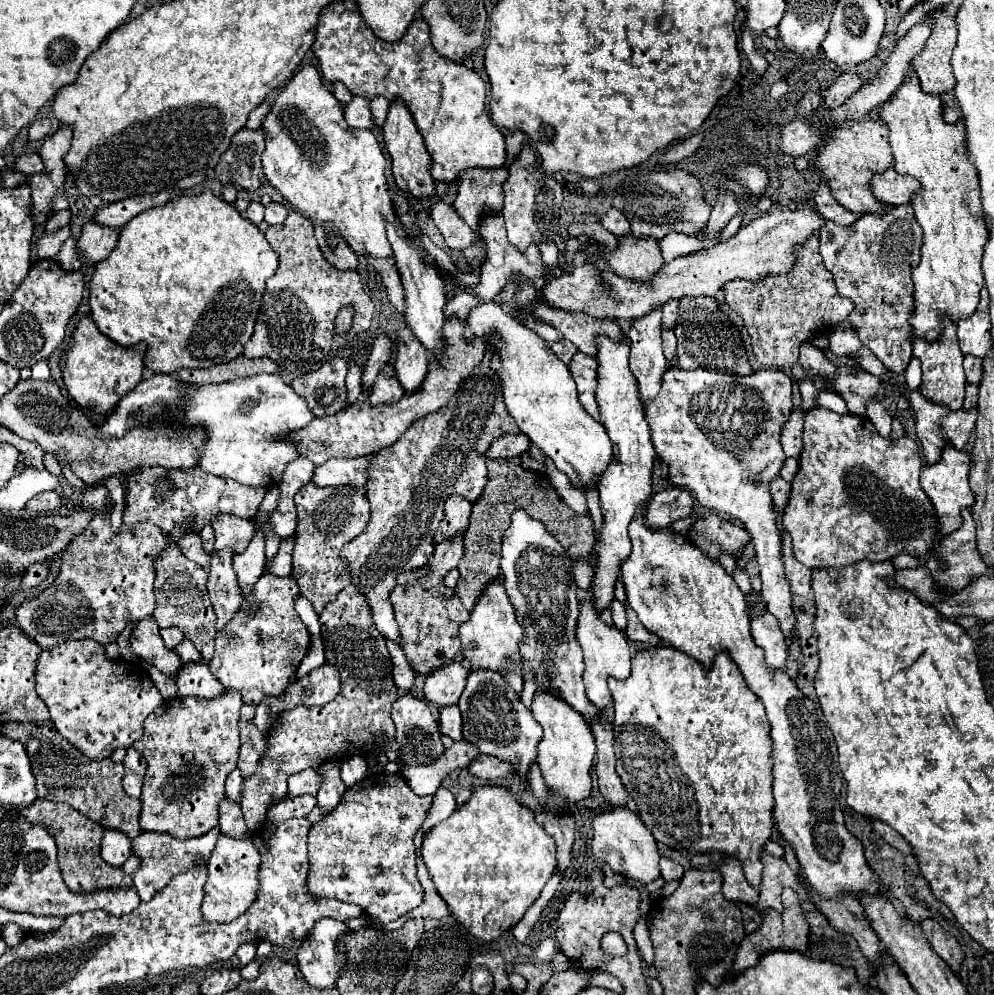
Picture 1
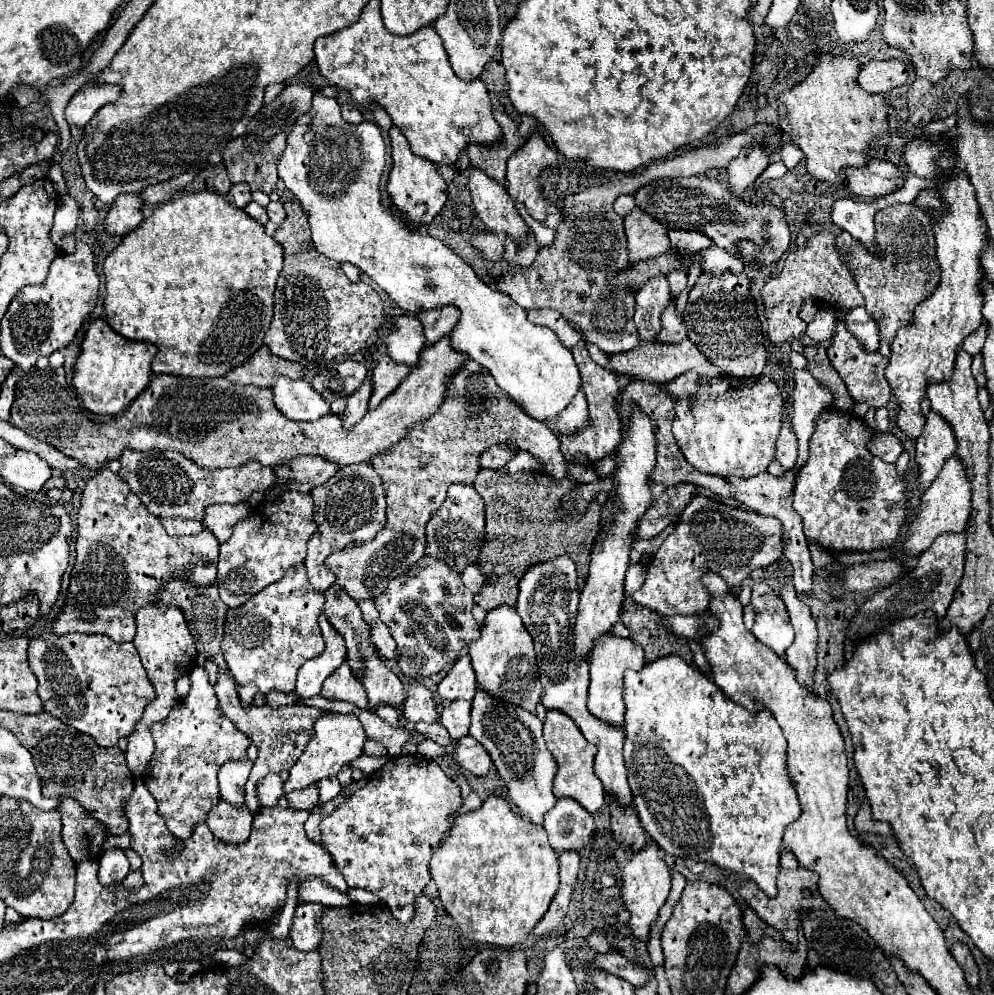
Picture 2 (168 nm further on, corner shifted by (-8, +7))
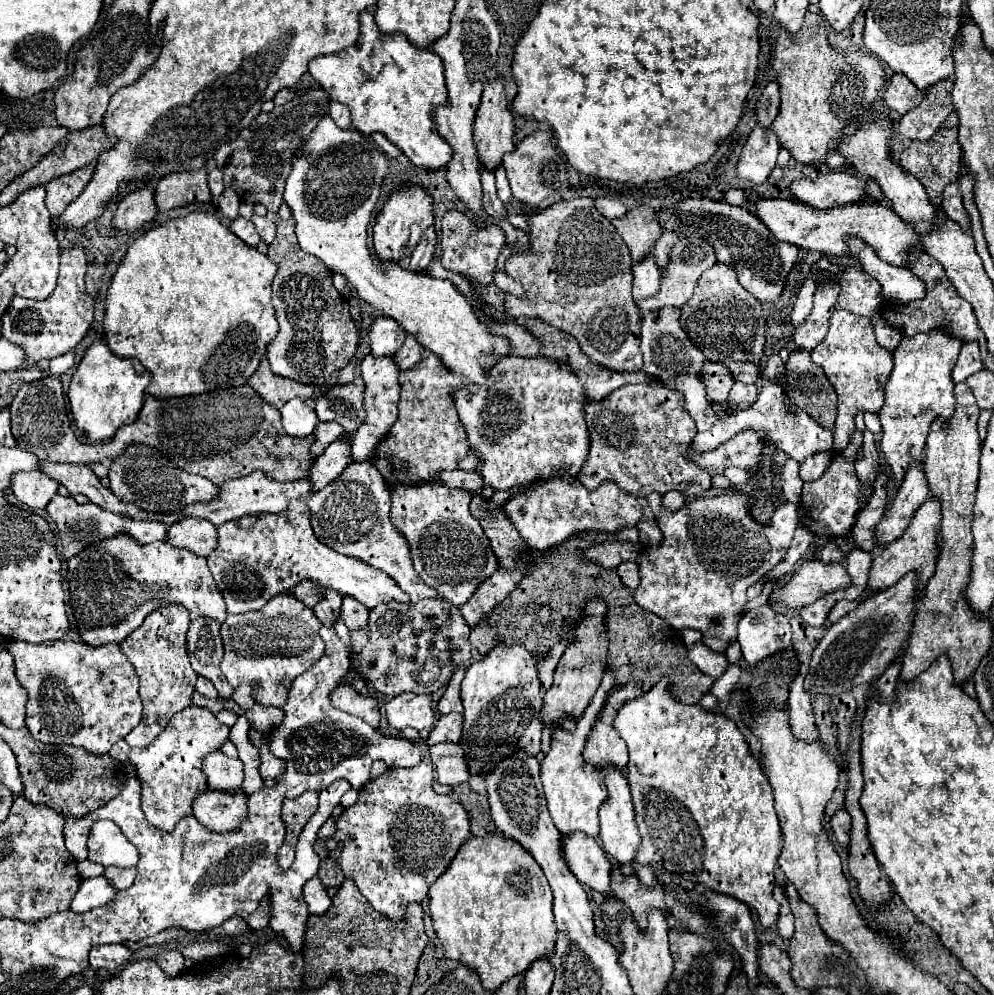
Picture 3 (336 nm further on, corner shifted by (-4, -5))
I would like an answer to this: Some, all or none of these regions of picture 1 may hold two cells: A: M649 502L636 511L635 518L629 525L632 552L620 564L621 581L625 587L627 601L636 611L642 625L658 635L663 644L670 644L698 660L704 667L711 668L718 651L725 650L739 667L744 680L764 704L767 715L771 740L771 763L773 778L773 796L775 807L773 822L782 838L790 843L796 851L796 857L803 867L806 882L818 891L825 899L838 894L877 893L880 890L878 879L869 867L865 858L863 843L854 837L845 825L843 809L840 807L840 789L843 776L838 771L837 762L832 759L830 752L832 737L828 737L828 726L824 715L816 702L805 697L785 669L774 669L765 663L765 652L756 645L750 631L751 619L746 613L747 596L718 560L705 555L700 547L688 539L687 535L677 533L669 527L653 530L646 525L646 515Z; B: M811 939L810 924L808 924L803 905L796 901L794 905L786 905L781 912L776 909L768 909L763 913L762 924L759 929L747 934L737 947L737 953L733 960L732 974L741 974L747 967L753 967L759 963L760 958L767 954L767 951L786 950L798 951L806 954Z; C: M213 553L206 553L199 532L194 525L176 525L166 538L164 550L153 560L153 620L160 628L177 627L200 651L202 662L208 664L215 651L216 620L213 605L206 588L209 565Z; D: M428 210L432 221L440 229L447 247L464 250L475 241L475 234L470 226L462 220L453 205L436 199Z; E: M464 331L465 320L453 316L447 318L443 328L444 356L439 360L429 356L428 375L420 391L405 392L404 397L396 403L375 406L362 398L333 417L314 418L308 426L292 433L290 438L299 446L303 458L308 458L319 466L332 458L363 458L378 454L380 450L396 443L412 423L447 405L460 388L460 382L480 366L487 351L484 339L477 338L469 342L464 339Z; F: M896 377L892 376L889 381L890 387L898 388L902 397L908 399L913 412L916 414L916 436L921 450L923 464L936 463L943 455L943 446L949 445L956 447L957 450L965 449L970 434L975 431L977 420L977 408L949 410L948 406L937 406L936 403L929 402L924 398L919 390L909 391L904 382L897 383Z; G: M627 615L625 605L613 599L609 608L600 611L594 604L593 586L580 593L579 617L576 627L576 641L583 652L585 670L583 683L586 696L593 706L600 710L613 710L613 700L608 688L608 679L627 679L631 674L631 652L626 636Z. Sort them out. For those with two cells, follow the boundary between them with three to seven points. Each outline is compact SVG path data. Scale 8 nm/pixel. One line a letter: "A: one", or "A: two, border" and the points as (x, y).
A: one
B: one
C: two, border (197, 532), (186, 533), (179, 540), (179, 548), (185, 556), (207, 569)
D: one
E: one
F: one
G: two, border (609, 608), (613, 622), (624, 631)

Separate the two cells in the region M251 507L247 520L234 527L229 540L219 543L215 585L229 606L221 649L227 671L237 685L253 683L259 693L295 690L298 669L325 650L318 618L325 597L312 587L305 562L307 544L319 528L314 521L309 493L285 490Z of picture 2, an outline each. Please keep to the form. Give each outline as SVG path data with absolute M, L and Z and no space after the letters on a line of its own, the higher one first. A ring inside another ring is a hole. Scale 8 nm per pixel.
M285 490L284 493L274 495L272 498L276 500L270 500L270 497L268 497L263 503L251 507L249 518L236 524L229 540L219 543L215 585L217 585L222 602L229 608L237 608L246 603L247 600L252 599L252 596L255 596L263 588L278 582L284 577L284 573L289 568L305 562L308 541L316 533L319 533L319 528L313 516L314 504L312 495L295 492L295 490Z
M304 563L289 568L275 584L260 590L252 599L226 611L221 649L227 671L237 685L253 683L259 693L295 690L298 669L306 660L325 650L318 618L323 614L325 597L312 587Z

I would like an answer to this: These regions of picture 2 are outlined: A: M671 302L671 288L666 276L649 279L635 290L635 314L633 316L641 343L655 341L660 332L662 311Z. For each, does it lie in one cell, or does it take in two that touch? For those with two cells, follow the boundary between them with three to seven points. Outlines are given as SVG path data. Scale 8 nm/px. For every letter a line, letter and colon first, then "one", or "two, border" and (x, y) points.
A: one

